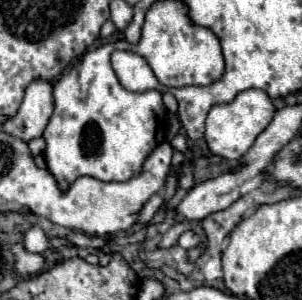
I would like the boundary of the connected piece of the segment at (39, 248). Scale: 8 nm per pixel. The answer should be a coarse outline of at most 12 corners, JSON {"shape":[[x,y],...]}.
{"shape":[[38,225],[24,234],[29,252],[43,254],[48,239]]}

